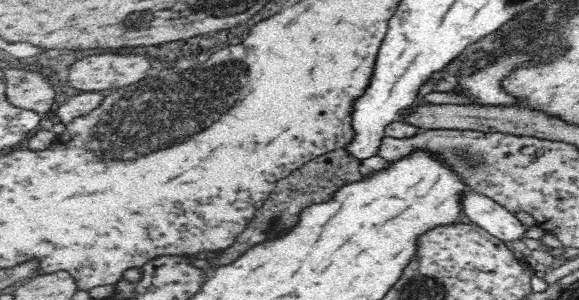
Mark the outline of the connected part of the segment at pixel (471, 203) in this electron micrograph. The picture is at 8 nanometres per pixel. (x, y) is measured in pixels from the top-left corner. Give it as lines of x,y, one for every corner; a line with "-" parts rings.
467,189
461,197
461,204
464,216
499,240
521,240
527,231
515,214
480,193

